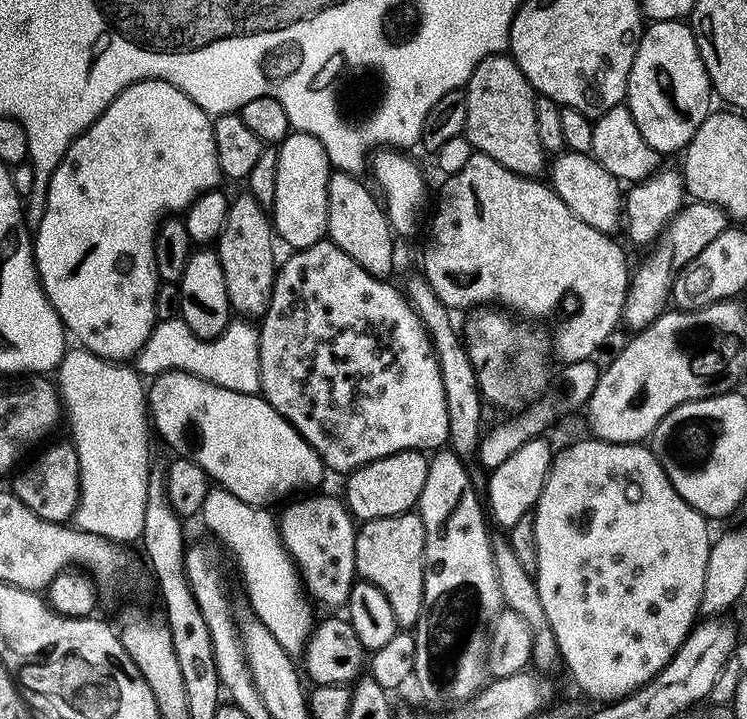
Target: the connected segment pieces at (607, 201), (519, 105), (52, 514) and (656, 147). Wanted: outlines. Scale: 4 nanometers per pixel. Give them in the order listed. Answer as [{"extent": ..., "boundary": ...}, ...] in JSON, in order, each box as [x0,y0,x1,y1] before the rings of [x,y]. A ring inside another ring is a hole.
[{"extent":[550,150,625,234],"boundary":[[[565,150],[551,161],[550,172],[552,168],[552,180],[550,186],[566,202],[566,206],[586,226],[594,226],[594,230],[616,234],[621,231],[622,217],[624,214],[625,193],[622,191],[621,181],[610,173],[595,160],[591,154],[586,152],[574,152]],[[621,188],[621,192],[620,192]]]},{"extent":[463,54,546,177],"boundary":[[[501,54],[499,56],[488,56],[470,74],[466,87],[466,126],[463,136],[472,143],[473,149],[481,156],[494,158],[506,170],[510,170],[519,176],[539,177],[540,171],[545,171],[546,153],[542,141],[538,138],[538,118],[534,118],[534,106],[538,95],[532,83],[522,74],[522,70],[512,61],[511,55]]]},{"extent":[10,442,80,524],"boundary":[[[68,442],[52,444],[45,452],[38,453],[32,464],[26,464],[11,477],[10,491],[27,508],[34,510],[40,520],[55,524],[71,521],[80,504],[80,463],[75,447]]]},{"extent":[626,19,714,153],"boundary":[[[683,19],[649,23],[640,39],[628,79],[626,103],[634,122],[654,151],[679,153],[710,115],[714,93],[691,27]]]}]

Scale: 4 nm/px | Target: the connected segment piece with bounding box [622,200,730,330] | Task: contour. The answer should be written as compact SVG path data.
M701 200L685 203L660 233L659 240L651 245L652 253L637 268L635 265L628 281L623 327L639 330L653 324L669 303L677 271L685 268L698 254L702 254L702 250L706 250L706 246L710 246L710 242L714 242L714 238L718 238L718 234L722 234L728 227L730 218L718 206Z

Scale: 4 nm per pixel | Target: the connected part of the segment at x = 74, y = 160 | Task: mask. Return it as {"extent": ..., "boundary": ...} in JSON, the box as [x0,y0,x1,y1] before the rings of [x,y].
{"extent":[34,80,222,362],"boundary":[[[143,80],[130,85],[122,94],[106,106],[106,110],[100,117],[87,128],[81,136],[68,147],[62,162],[52,172],[46,194],[46,210],[42,214],[42,226],[34,229],[34,255],[36,258],[36,272],[40,276],[40,284],[44,287],[44,293],[54,310],[60,315],[60,321],[69,333],[77,336],[79,347],[88,348],[94,354],[98,354],[103,360],[128,362],[143,350],[143,346],[151,336],[152,329],[158,321],[154,314],[154,298],[158,287],[156,263],[154,262],[154,242],[156,241],[156,229],[161,220],[171,217],[173,214],[183,213],[204,192],[211,192],[222,180],[219,168],[218,150],[215,149],[213,117],[203,112],[191,98],[182,94],[178,86],[170,86],[165,80]]]}

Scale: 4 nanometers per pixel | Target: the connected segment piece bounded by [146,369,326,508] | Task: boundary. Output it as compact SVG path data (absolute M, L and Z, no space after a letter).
M170 369L156 376L147 385L146 395L150 424L155 435L157 432L176 451L177 457L192 460L205 472L209 481L225 488L242 502L258 508L272 506L275 500L283 501L301 490L311 489L308 488L311 484L326 476L324 463L315 450L301 438L294 426L290 426L290 422L286 422L286 418L278 414L278 410L268 405L263 395L224 389L181 369Z

